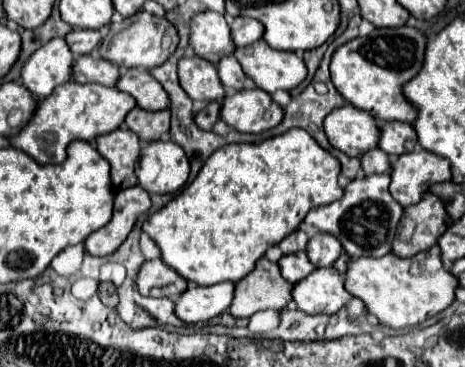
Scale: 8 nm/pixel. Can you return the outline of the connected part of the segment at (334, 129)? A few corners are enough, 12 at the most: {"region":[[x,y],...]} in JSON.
{"region":[[355,106],[325,118],[333,148],[363,156],[377,148],[375,118]]}

